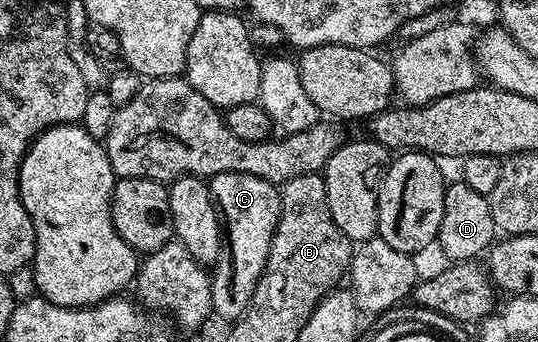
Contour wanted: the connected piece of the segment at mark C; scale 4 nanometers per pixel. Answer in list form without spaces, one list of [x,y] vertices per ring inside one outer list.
[[[239,172],[215,174],[208,179],[208,184],[221,220],[221,251],[211,267],[212,313],[236,320],[249,307],[261,273],[265,271],[281,211],[281,192],[272,182]]]

